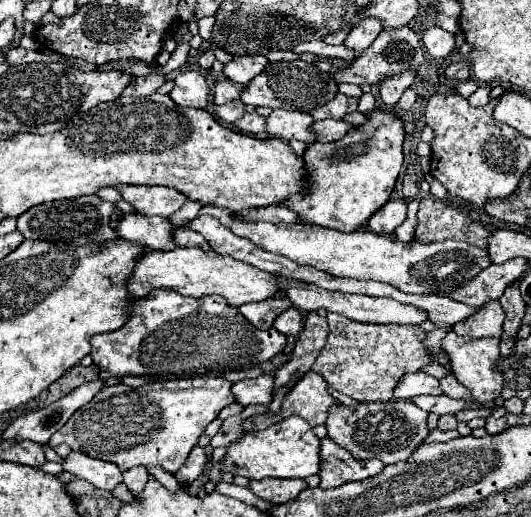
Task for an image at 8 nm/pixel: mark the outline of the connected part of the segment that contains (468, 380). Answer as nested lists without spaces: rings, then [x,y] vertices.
[[[450,330],[442,338],[440,348],[450,358],[452,374],[458,378],[460,384],[464,384],[470,390],[470,394],[478,402],[492,402],[500,396],[504,380],[502,380],[502,374],[494,370],[494,362],[500,356],[500,338],[464,338],[464,336],[458,336],[454,330]]]

